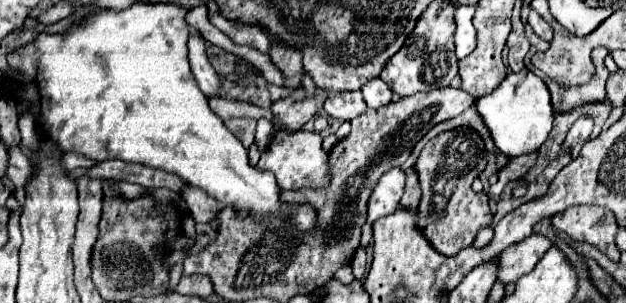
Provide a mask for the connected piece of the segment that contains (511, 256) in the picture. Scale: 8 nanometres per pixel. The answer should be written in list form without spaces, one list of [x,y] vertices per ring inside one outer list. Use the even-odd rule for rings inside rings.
[[[530,235],[528,239],[510,245],[498,255],[498,281],[508,285],[530,273],[542,255],[550,249],[550,241],[542,235]]]

